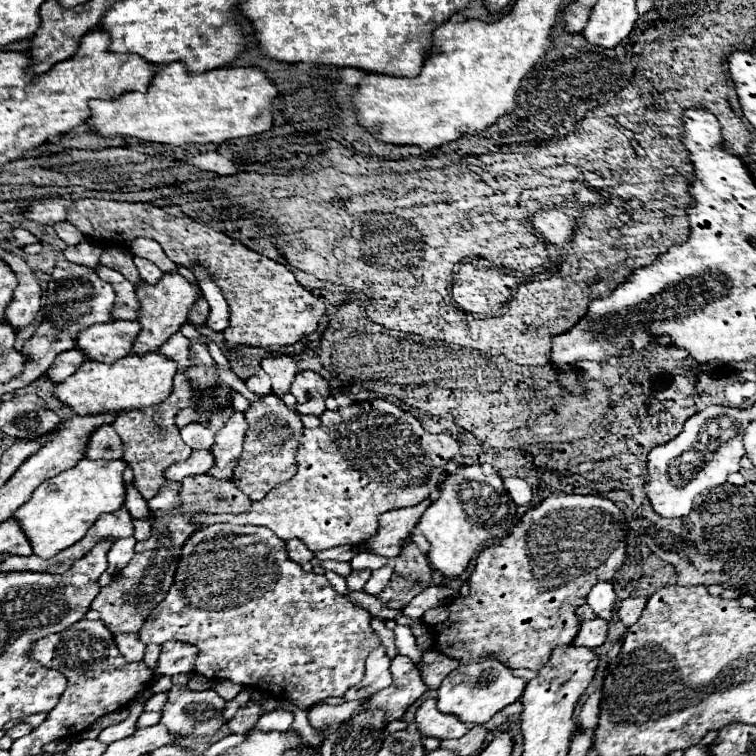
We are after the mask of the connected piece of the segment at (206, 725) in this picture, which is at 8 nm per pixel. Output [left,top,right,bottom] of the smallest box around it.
[162,685,226,737]

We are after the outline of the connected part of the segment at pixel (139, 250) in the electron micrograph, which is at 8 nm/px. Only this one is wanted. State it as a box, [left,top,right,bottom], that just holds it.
[130,239,176,273]

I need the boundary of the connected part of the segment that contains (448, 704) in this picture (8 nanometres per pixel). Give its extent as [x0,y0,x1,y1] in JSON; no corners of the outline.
[438,659,526,725]

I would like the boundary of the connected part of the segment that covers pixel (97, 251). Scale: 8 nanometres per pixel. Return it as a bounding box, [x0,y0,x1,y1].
[64,241,106,269]

